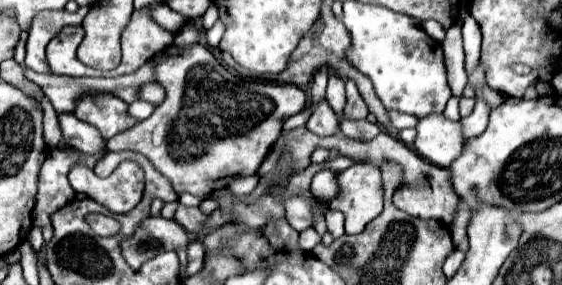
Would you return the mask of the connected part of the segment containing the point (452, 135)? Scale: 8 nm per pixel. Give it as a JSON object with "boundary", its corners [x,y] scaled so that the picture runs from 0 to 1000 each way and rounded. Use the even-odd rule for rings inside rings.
{"boundary":[[[786,396],[747,411],[740,467],[737,523],[744,544],[783,586],[797,586],[819,544],[829,495],[822,481],[819,432],[797,425]]]}

